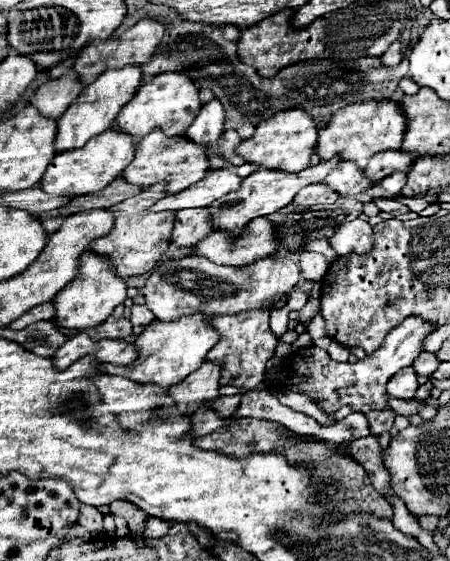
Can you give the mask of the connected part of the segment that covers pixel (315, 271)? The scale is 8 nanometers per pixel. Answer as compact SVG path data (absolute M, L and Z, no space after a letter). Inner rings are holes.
M300 252L300 272L310 282L324 280L324 274L328 270L330 262L316 252Z

